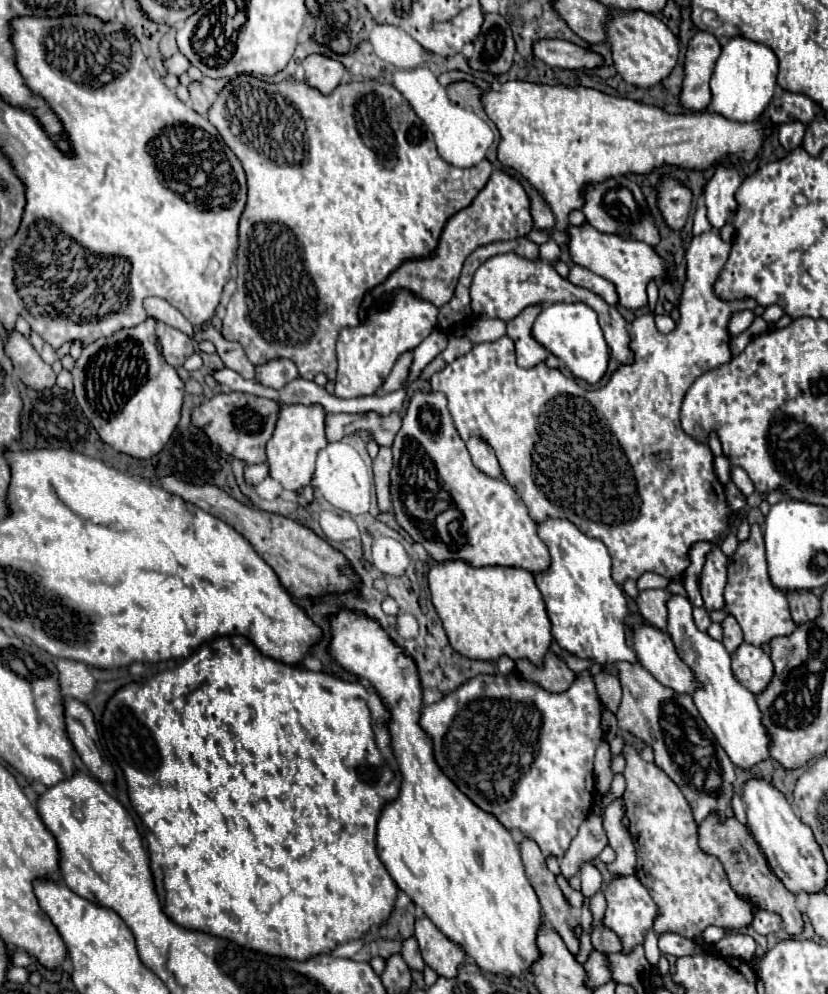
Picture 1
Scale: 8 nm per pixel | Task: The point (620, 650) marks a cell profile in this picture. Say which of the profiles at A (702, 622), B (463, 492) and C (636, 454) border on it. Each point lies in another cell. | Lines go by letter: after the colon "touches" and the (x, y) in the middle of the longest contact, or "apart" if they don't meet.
A: apart
B: touches (548, 552)
C: touches (590, 537)

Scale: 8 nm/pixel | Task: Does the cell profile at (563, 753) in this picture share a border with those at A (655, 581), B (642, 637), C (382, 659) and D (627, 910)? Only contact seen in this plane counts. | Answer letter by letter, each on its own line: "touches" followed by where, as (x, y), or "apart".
A: apart
B: apart
C: touches (452, 781)
D: apart

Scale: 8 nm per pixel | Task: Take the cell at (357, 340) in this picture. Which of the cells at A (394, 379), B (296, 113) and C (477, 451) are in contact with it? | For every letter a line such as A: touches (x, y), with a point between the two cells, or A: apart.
A: touches (392, 369)
B: touches (336, 350)
C: apart

